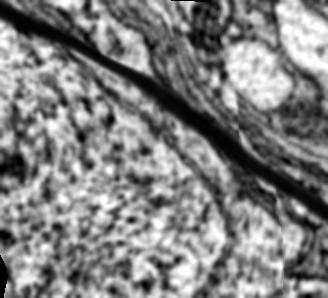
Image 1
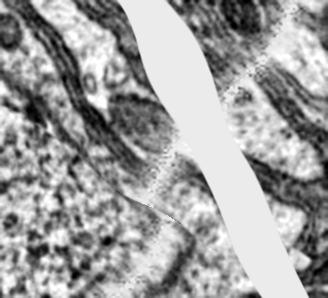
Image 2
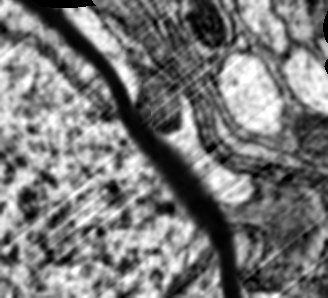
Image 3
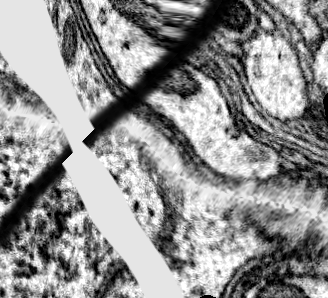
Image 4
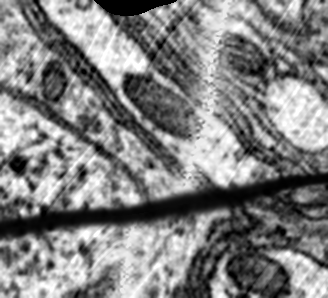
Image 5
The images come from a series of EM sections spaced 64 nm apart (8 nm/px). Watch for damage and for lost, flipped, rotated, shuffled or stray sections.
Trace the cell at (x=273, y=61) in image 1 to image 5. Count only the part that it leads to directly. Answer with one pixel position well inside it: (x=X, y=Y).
(x=296, y=109)

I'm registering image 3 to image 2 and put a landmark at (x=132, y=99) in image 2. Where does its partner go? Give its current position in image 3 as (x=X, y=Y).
(x=151, y=76)

